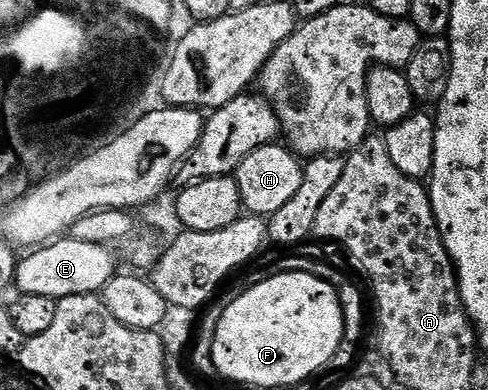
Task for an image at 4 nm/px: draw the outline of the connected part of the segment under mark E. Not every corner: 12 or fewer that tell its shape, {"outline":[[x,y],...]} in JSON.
{"outline":[[63,236],[18,263],[22,294],[98,294],[109,249]]}

